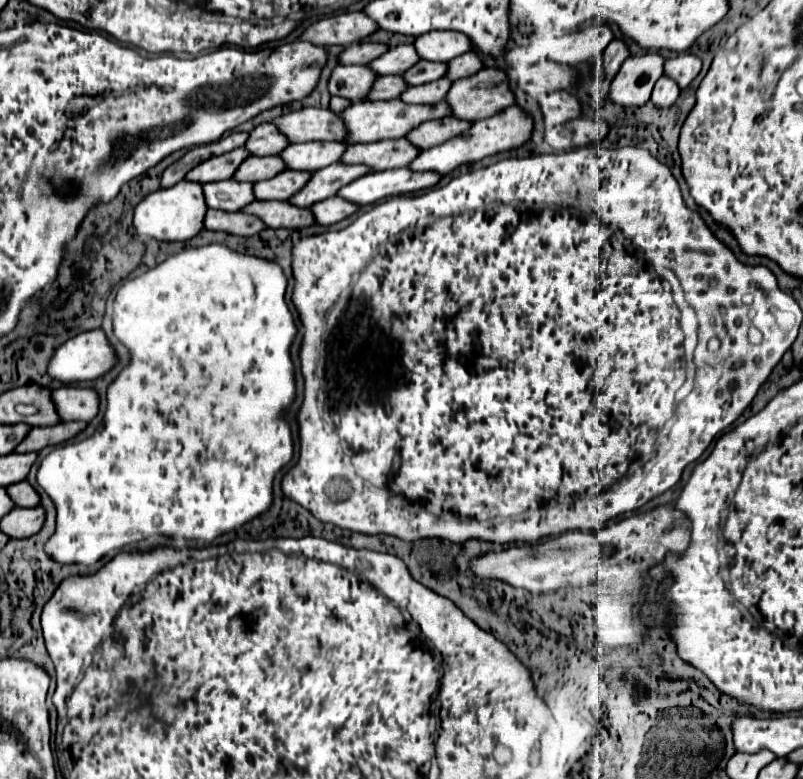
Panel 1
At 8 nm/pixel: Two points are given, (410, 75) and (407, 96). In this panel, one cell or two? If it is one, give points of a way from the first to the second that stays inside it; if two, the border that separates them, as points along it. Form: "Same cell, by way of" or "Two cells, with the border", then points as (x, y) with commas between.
Two cells, with the border (409, 86), (425, 85), (426, 83), (437, 81), (438, 79), (441, 79), (442, 77), (446, 76)

